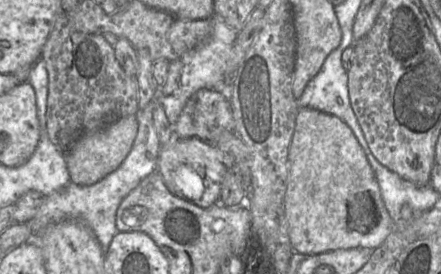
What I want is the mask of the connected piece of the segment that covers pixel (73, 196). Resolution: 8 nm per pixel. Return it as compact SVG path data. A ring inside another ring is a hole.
M153 102L138 111L138 130L132 148L121 165L95 184L82 186L72 182L62 190L44 197L35 216L26 224L33 234L41 234L48 227L64 221L78 221L87 225L106 254L117 233L116 211L121 201L148 175L158 172L157 161L161 144L153 123Z

